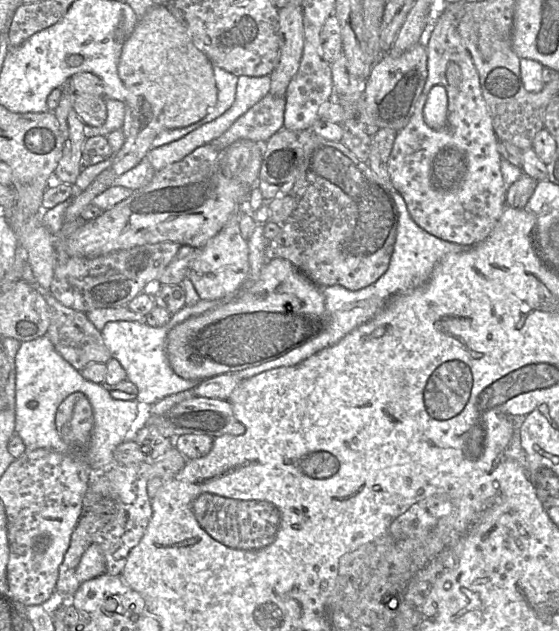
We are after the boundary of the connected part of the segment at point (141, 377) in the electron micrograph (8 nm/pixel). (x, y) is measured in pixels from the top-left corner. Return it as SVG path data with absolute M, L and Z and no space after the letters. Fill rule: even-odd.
M230 297L215 300L200 299L193 306L185 305L173 314L169 322L162 327L151 327L146 323L131 321L108 322L100 332L112 358L118 360L126 372L127 380L138 389L137 403L154 405L163 398L192 389L202 380L186 380L179 377L171 368L166 353L166 338L169 331L187 318L213 310L223 305Z

